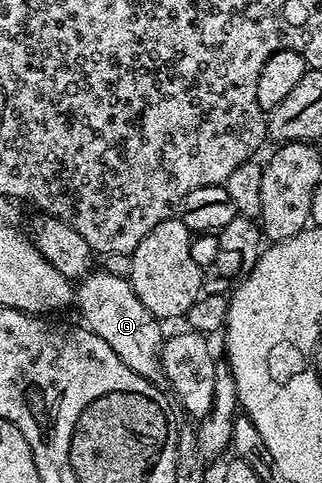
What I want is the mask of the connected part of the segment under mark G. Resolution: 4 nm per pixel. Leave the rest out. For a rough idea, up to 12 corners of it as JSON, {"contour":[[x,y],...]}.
{"contour":[[102,269],[73,299],[87,330],[133,373],[164,382],[160,320],[130,278]]}

